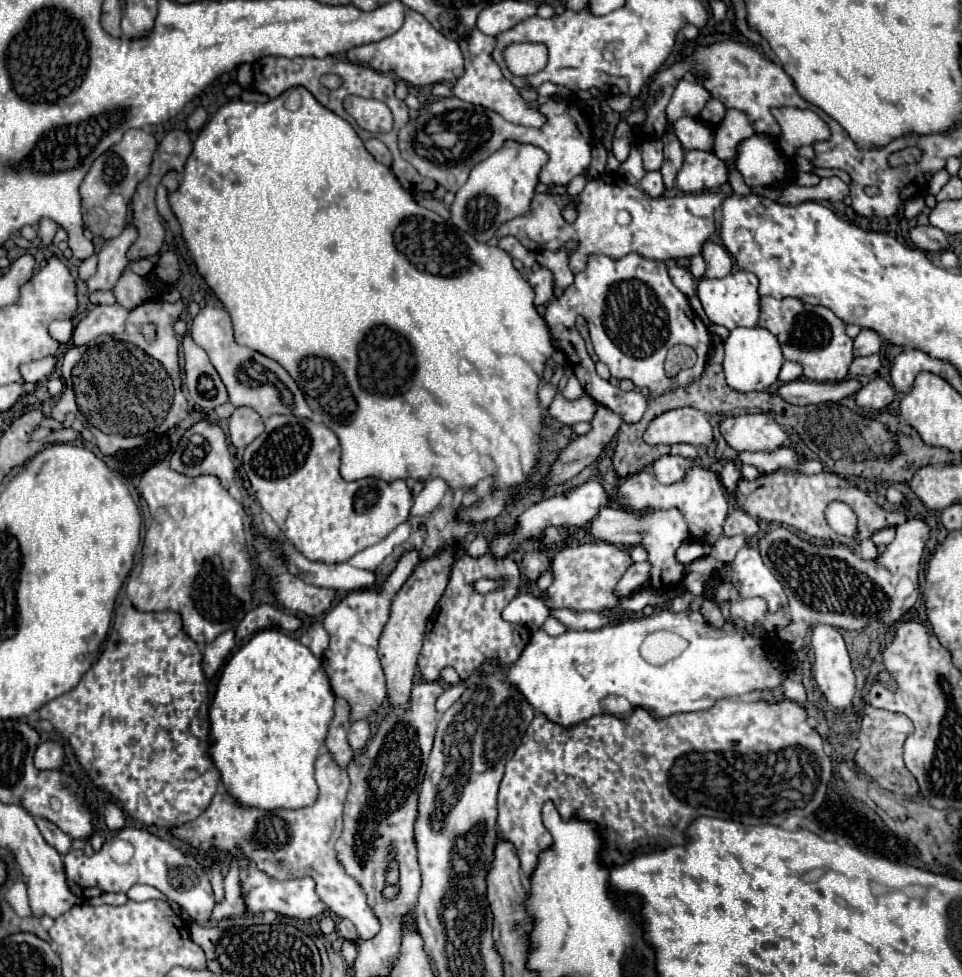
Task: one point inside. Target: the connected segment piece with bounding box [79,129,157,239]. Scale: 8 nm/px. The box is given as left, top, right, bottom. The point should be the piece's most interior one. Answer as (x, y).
(106, 191)

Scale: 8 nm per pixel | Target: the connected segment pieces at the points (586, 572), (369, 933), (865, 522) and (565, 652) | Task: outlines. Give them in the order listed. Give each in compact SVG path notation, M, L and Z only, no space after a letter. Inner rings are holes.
M595 541L585 545L569 545L561 549L551 561L555 583L547 589L549 599L545 603L551 609L567 607L571 611L601 611L605 607L615 607L619 603L619 599L613 595L615 583L621 579L623 571L627 571L629 565L629 551L611 543Z
M323 751L315 761L315 781L319 785L319 797L315 805L297 811L243 809L237 807L227 793L217 793L203 815L187 825L173 827L171 835L205 853L229 853L241 869L247 869L249 863L255 863L259 871L279 881L311 877L315 881L315 891L319 899L327 905L327 909L339 917L349 919L357 927L361 939L371 939L379 931L379 921L367 907L361 887L343 871L333 851L333 843L343 829L341 815L349 789L347 771L335 767L331 755ZM315 829L321 831L317 831L315 835Z
M777 471L773 475L759 475L753 483L747 479L741 479L737 485L737 491L735 491L735 501L737 501L737 509L745 511L747 515L751 515L759 521L787 525L789 529L807 533L813 539L831 541L835 545L839 543L839 545L847 545L847 547L857 547L863 539L869 539L873 533L887 529L887 527L897 527L909 519L905 513L885 511L883 507L875 505L873 499L865 491L849 485L843 477L839 477L837 473L831 473L831 471L821 471L819 475L795 475L795 473ZM831 501L847 503L853 509L853 513L857 515L857 535L855 537L845 537L845 535L831 531L831 527L825 519L825 507Z
M659 611L651 617L625 617L619 619L617 623L609 623L601 629L589 631L589 629L579 629L579 631L565 631L563 635L551 637L543 629L535 631L529 645L525 647L523 655L511 665L507 671L507 681L519 687L527 701L535 707L535 711L541 711L547 715L547 719L571 727L583 719L589 719L591 715L599 715L603 711L603 699L609 695L625 697L639 707L645 707L649 711L655 711L655 717L667 717L675 713L685 713L685 711L701 711L713 707L717 701L725 697L741 697L751 691L765 691L765 689L775 689L781 685L781 681L787 677L789 669L795 669L799 665L797 653L791 653L791 661L787 653L771 655L769 639L763 637L753 637L753 629L743 629L735 625L733 621L725 621L723 627L713 627L707 623L707 619L699 611ZM659 629L673 631L689 641L689 647L675 657L673 661L665 665L651 665L645 661L639 653L639 647L643 639Z

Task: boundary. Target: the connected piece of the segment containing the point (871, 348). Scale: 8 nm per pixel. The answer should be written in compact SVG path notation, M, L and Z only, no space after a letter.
M861 329L861 333L855 337L855 355L871 355L881 349L881 335L873 329Z

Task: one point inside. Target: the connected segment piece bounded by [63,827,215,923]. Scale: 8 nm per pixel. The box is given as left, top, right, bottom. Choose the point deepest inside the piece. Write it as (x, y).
(189, 887)

